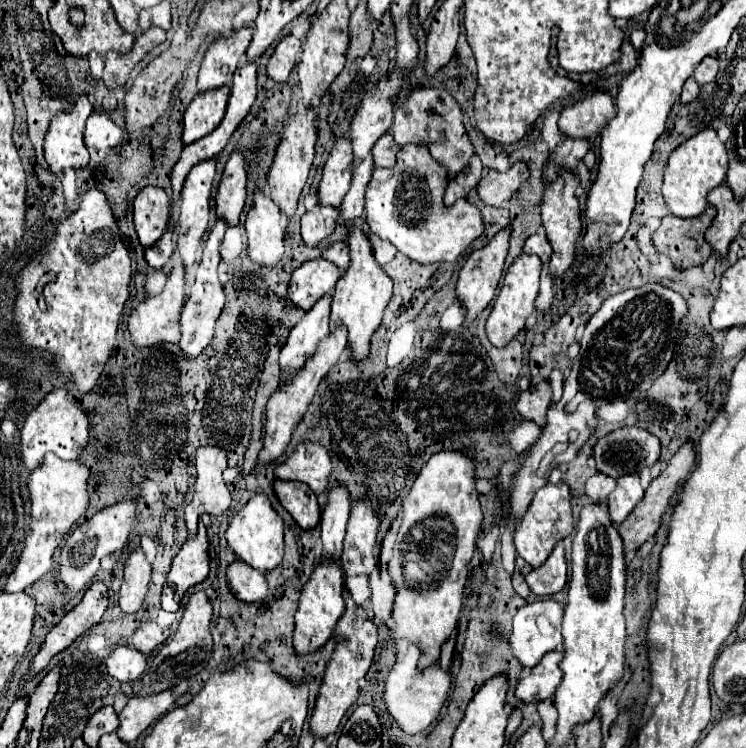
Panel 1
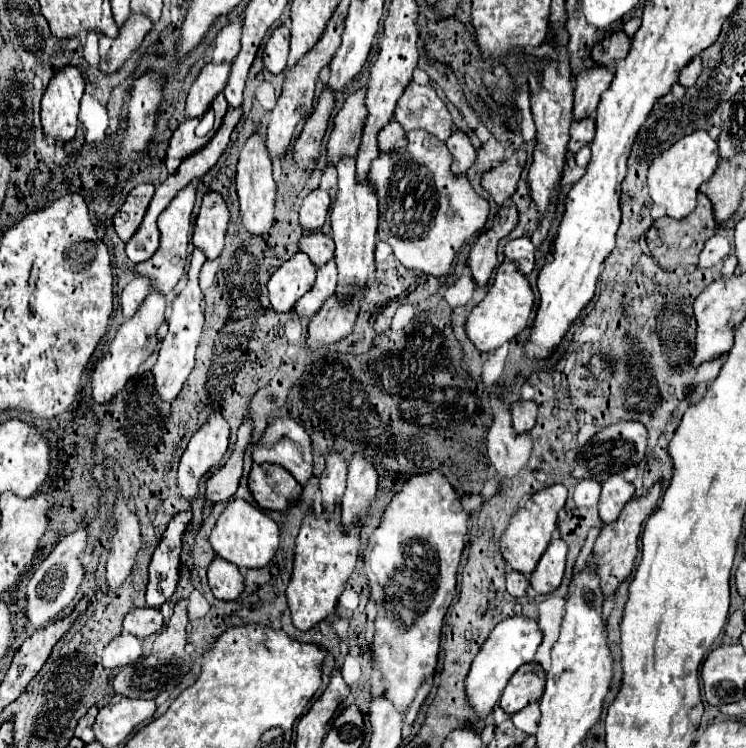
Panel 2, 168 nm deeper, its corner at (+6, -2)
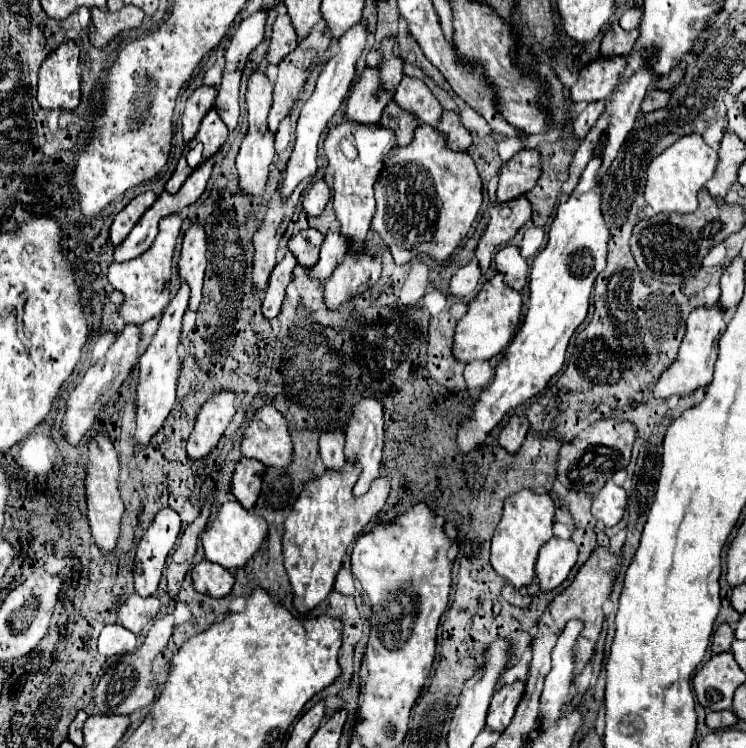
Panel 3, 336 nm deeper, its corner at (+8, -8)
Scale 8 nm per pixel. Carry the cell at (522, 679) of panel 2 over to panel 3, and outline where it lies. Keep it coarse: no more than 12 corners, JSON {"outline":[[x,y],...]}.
{"outline":[[524,683],[504,685],[486,715],[486,727],[504,731],[524,693]]}

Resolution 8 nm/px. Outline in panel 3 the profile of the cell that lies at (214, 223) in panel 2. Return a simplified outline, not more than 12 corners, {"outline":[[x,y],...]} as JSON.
{"outline":[[190,225],[182,239],[178,275],[190,287],[188,309],[200,305],[206,233]]}

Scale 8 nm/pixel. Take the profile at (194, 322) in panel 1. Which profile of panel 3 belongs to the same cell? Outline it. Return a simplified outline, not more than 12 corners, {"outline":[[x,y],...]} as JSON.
{"outline":[[184,283],[138,359],[136,449],[174,407]]}

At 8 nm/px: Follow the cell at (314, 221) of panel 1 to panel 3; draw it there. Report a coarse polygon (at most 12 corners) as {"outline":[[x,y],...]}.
{"outline":[[324,179],[304,195],[304,211],[320,215],[330,201]]}

